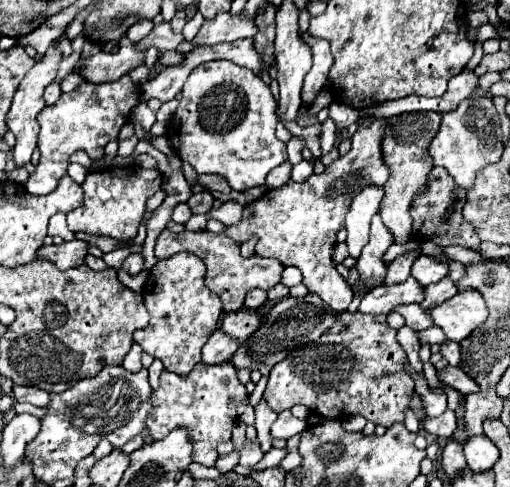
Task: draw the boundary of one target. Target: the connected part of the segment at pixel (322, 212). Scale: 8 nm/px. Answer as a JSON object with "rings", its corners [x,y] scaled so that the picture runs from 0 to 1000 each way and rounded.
{"rings":[[[706,244],[702,265],[690,277],[690,302],[678,318],[647,335],[627,359],[616,355],[592,376],[565,372],[557,384],[522,392],[510,409],[478,425],[471,458],[443,466],[439,474],[463,491],[463,499],[475,499],[502,478],[502,520],[510,528],[537,528],[553,536],[553,544],[584,548],[604,598],[627,606],[627,614],[635,614],[651,634],[678,639],[694,598],[659,556],[647,524],[659,499],[659,478],[675,466],[675,446],[698,392],[710,392],[718,380],[753,384],[765,363],[765,343],[753,335],[749,318],[749,281],[757,261],[761,244]]]}

